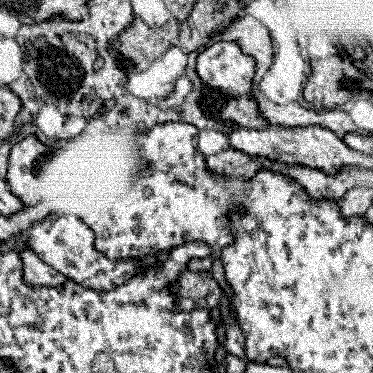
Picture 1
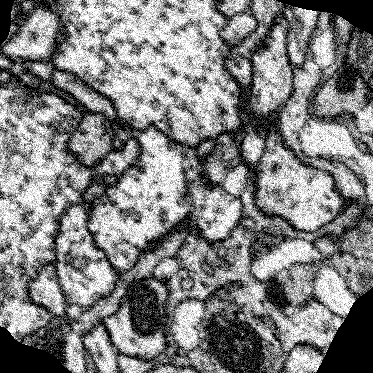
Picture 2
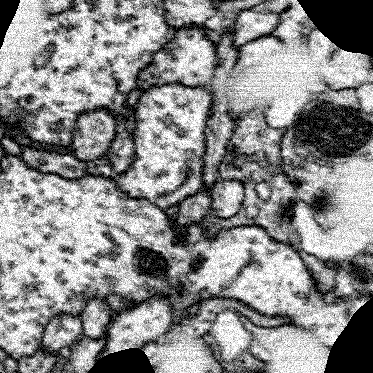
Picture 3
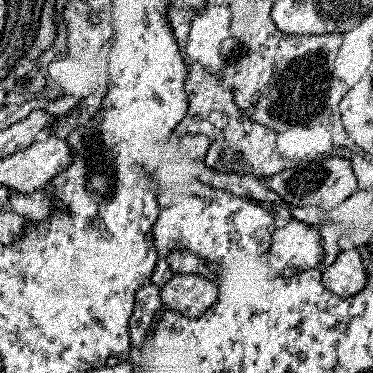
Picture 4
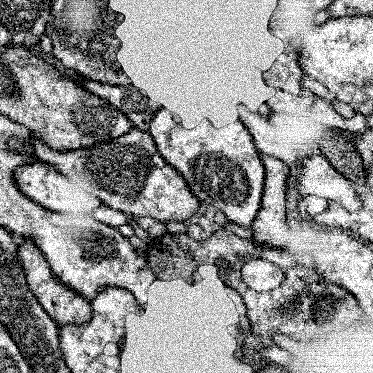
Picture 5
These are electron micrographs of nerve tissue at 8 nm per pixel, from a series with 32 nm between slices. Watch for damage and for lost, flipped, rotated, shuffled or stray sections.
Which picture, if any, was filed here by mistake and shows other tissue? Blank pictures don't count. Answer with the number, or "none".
5

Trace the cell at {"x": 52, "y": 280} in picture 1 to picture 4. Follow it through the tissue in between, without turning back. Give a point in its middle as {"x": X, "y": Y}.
{"x": 345, "y": 276}

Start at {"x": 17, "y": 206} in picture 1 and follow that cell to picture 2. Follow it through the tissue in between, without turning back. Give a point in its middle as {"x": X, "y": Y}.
{"x": 97, "y": 342}

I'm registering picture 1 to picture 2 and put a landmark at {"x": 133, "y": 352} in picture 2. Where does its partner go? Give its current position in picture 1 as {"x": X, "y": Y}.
{"x": 14, "y": 167}

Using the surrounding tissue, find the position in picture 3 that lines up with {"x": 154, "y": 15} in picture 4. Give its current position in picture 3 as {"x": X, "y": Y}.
{"x": 322, "y": 296}

